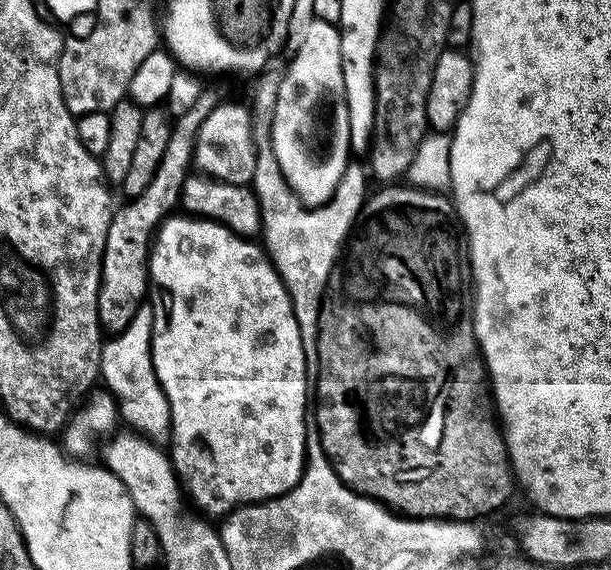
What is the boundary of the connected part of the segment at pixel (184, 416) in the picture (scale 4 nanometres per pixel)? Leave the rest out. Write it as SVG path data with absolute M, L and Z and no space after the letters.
M168 216L163 219L163 225L155 232L155 240L151 244L151 261L149 263L149 305L153 312L153 324L151 325L151 359L153 360L153 372L161 384L161 388L167 397L167 403L171 409L171 433L169 435L169 457L171 463L175 466L175 473L178 474L180 483L185 491L186 497L191 498L200 506L202 513L207 516L219 514L226 516L239 506L249 506L253 502L268 502L271 498L279 498L287 494L298 484L303 475L303 468L307 460L307 443L309 441L309 379L307 369L305 368L305 348L301 348L301 328L297 324L297 316L293 312L293 300L281 280L281 276L275 271L275 266L270 258L267 257L266 250L258 241L250 238L242 238L240 234L235 234L227 226L222 226L220 222L213 222L209 218L200 218L198 216L182 216L175 218Z

